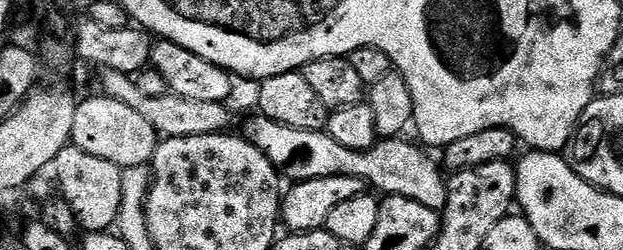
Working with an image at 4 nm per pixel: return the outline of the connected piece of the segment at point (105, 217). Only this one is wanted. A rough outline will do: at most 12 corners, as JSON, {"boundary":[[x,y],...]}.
{"boundary":[[65,147],[51,164],[82,232],[116,228],[123,168]]}

